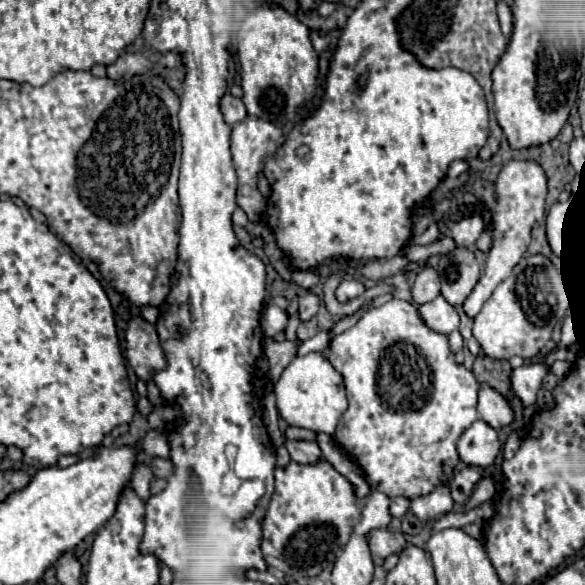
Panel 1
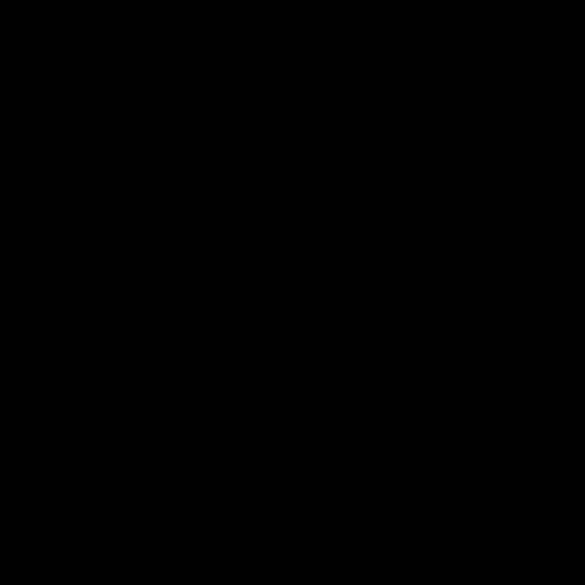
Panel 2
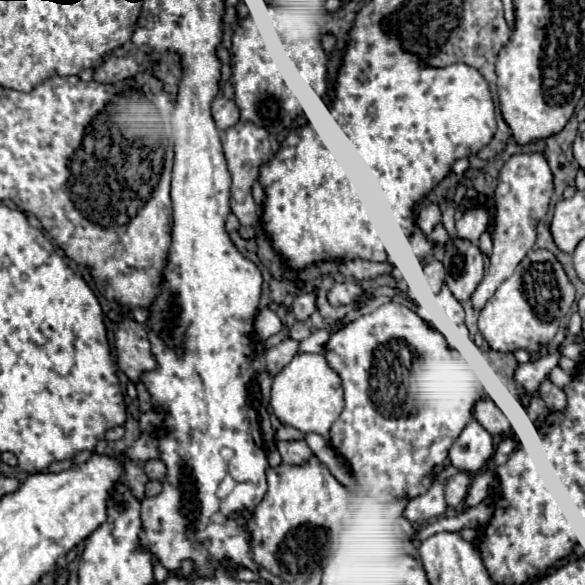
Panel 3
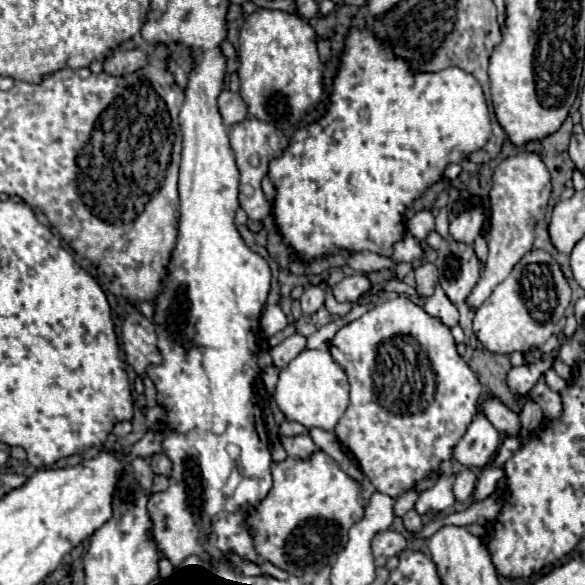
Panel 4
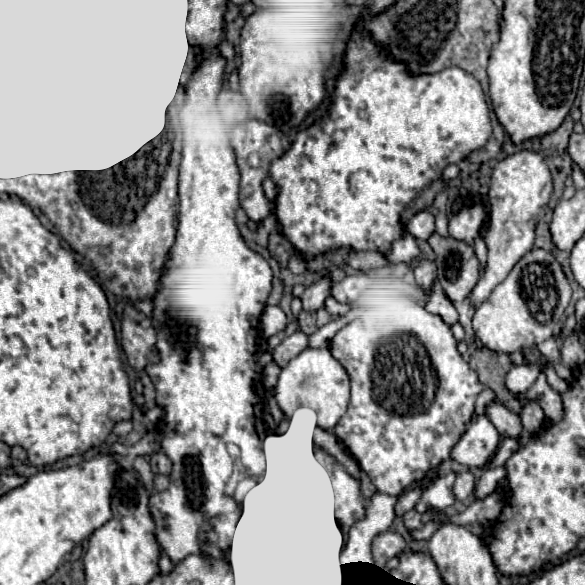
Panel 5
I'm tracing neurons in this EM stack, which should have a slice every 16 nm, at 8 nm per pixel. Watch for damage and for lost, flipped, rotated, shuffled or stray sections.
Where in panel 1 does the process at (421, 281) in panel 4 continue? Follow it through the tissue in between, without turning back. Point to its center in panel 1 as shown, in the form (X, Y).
(426, 287)

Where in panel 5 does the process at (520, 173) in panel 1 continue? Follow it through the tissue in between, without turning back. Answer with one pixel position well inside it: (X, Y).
(522, 186)

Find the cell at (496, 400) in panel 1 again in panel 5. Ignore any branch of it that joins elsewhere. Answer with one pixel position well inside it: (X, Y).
(509, 424)

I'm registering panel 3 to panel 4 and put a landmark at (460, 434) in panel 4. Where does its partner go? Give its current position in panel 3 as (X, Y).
(454, 438)

